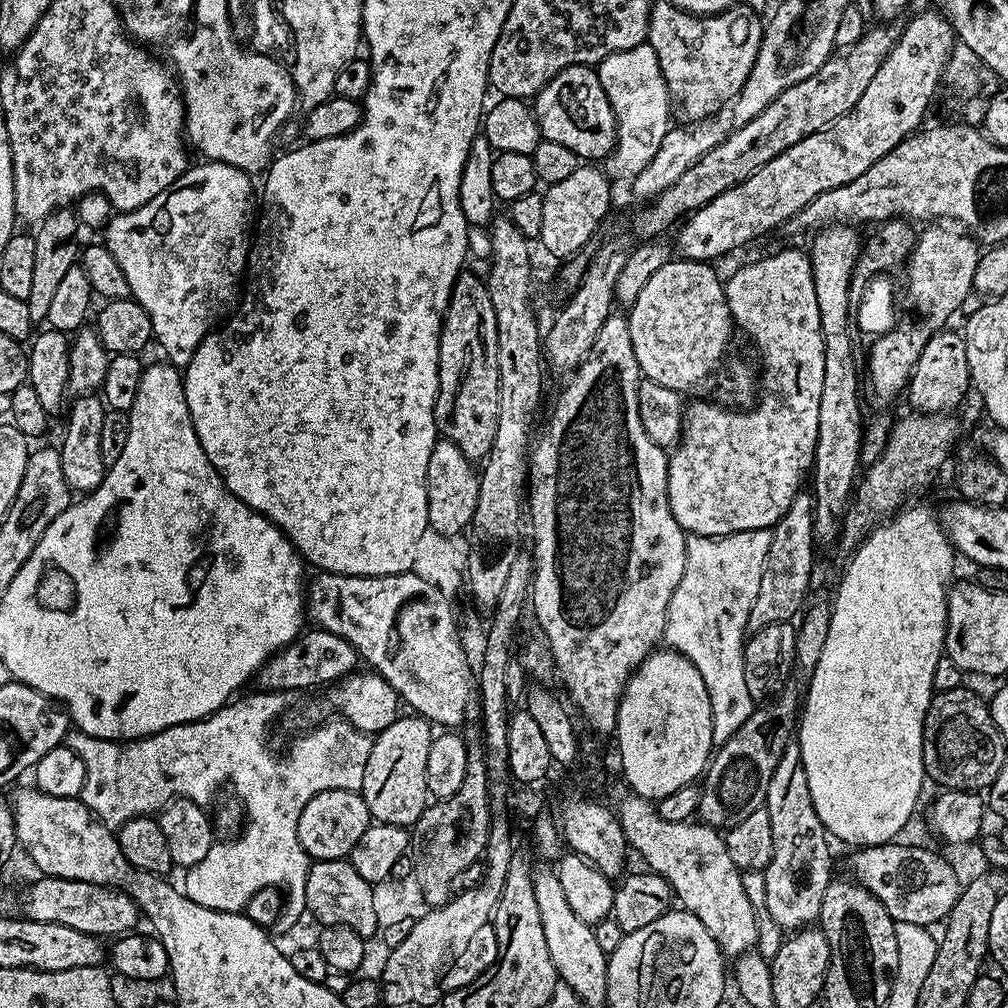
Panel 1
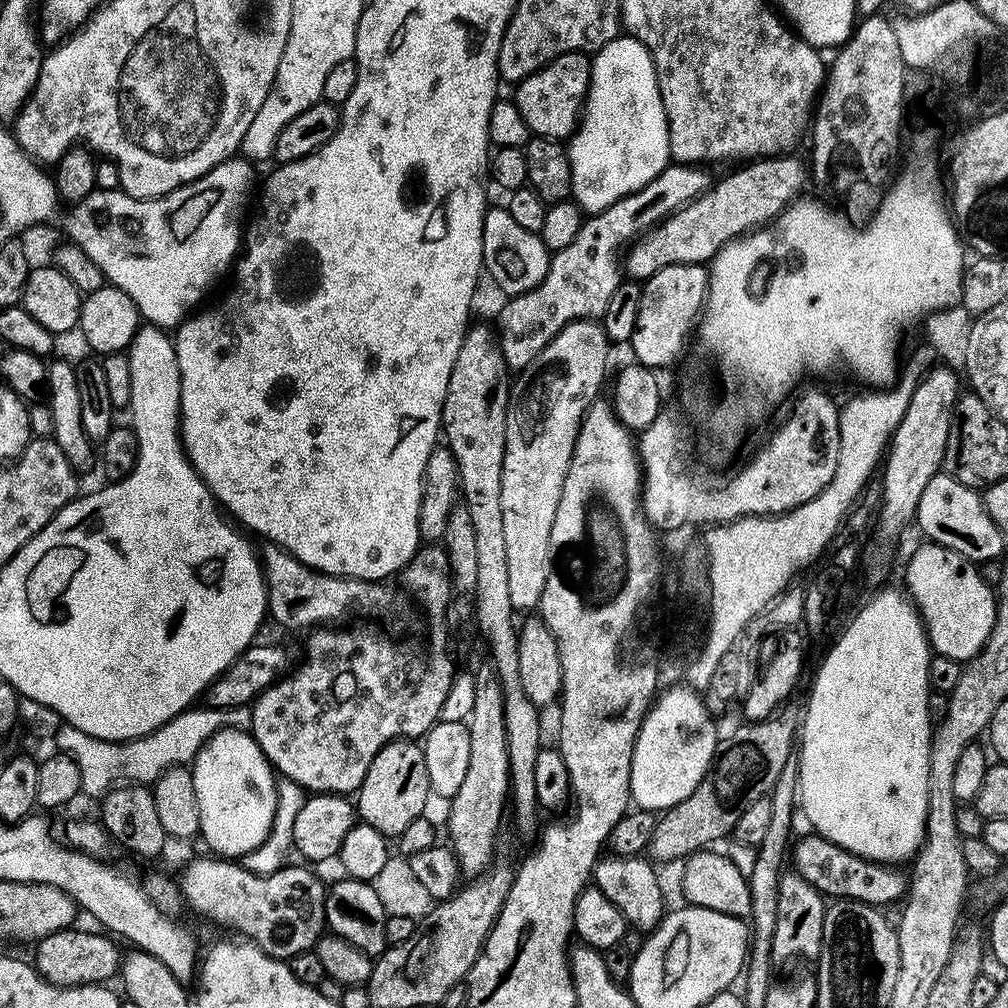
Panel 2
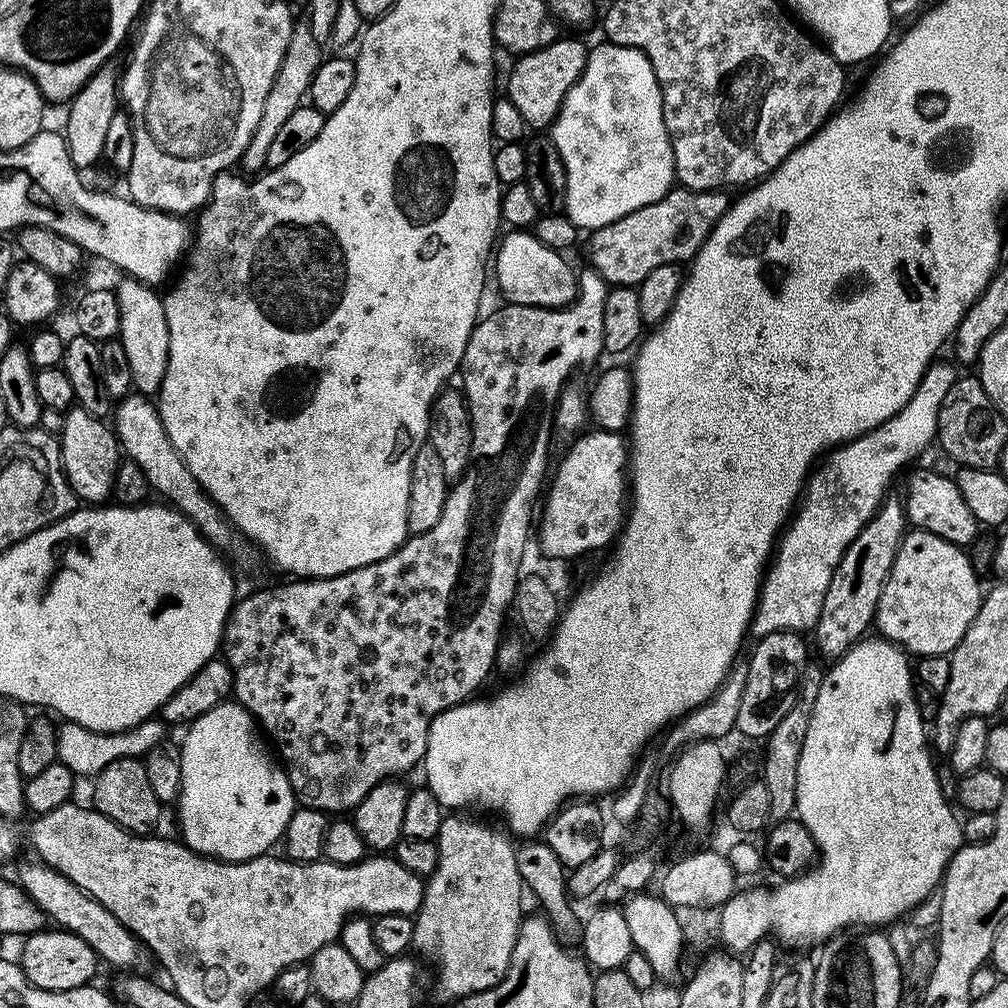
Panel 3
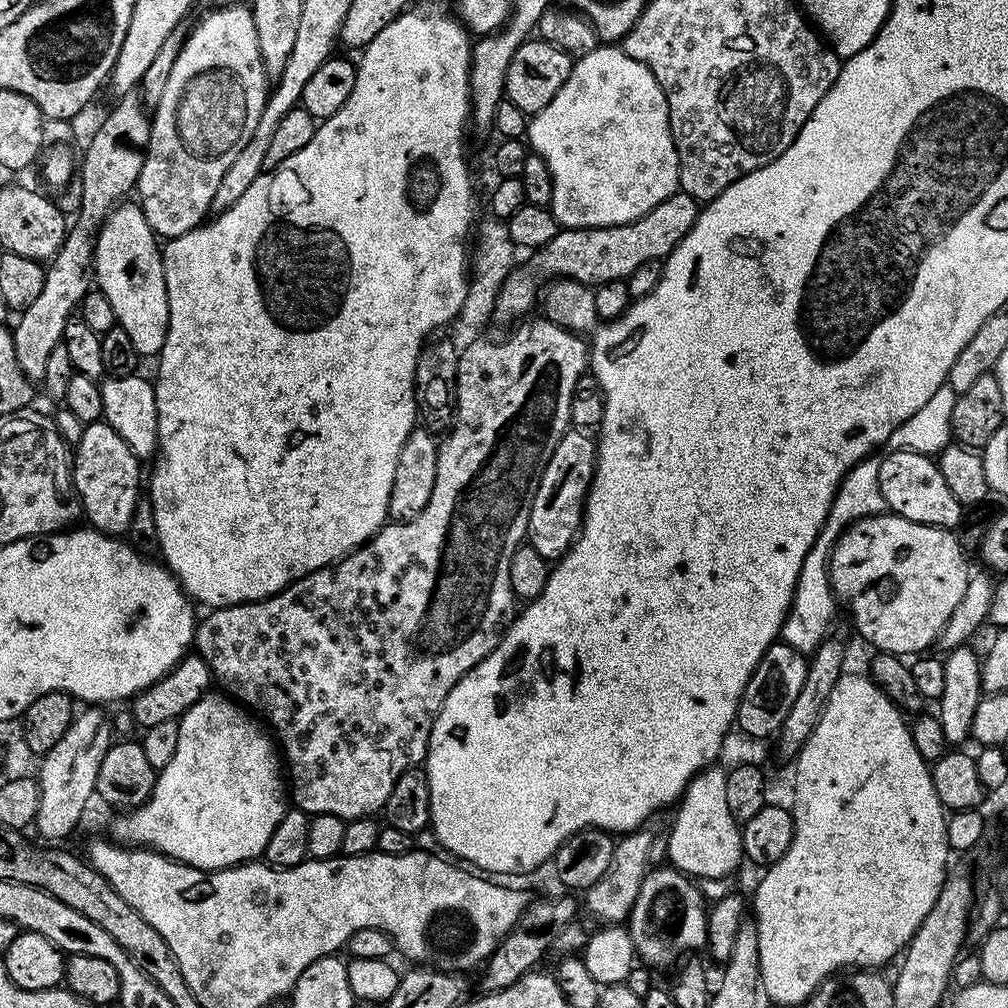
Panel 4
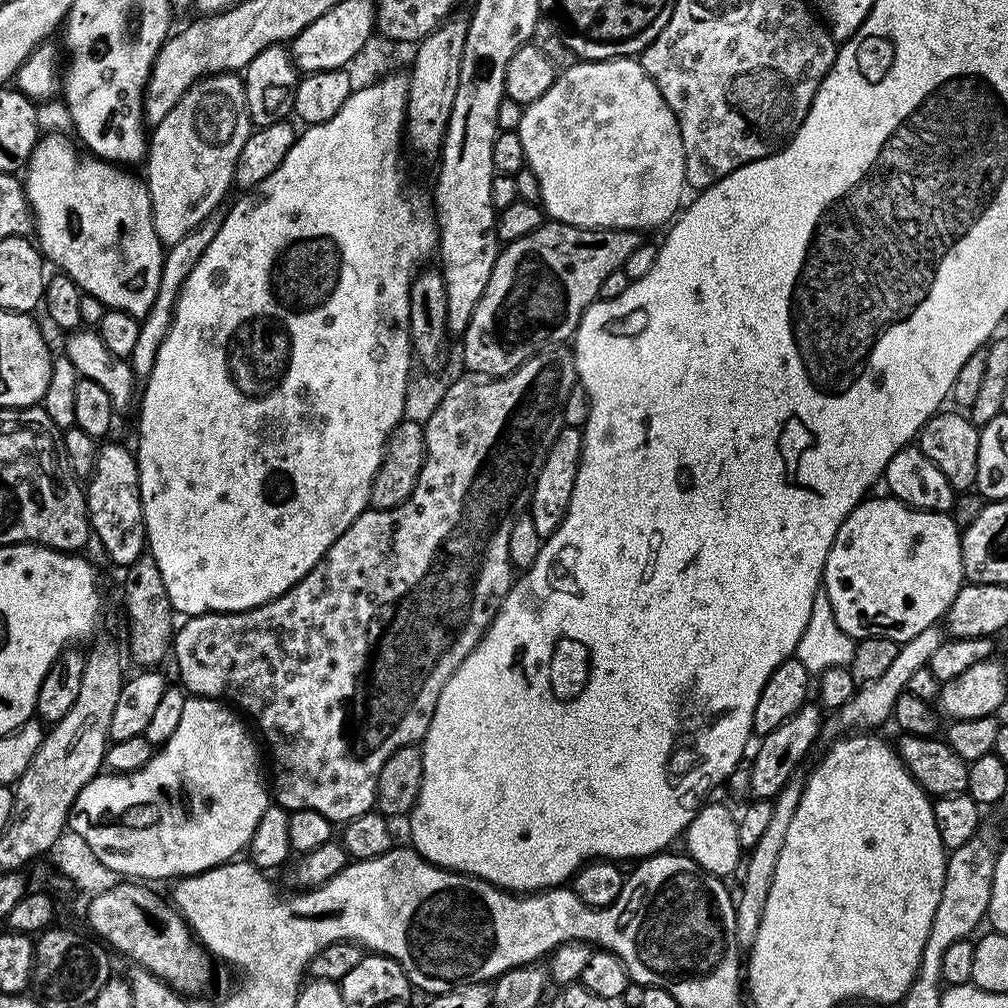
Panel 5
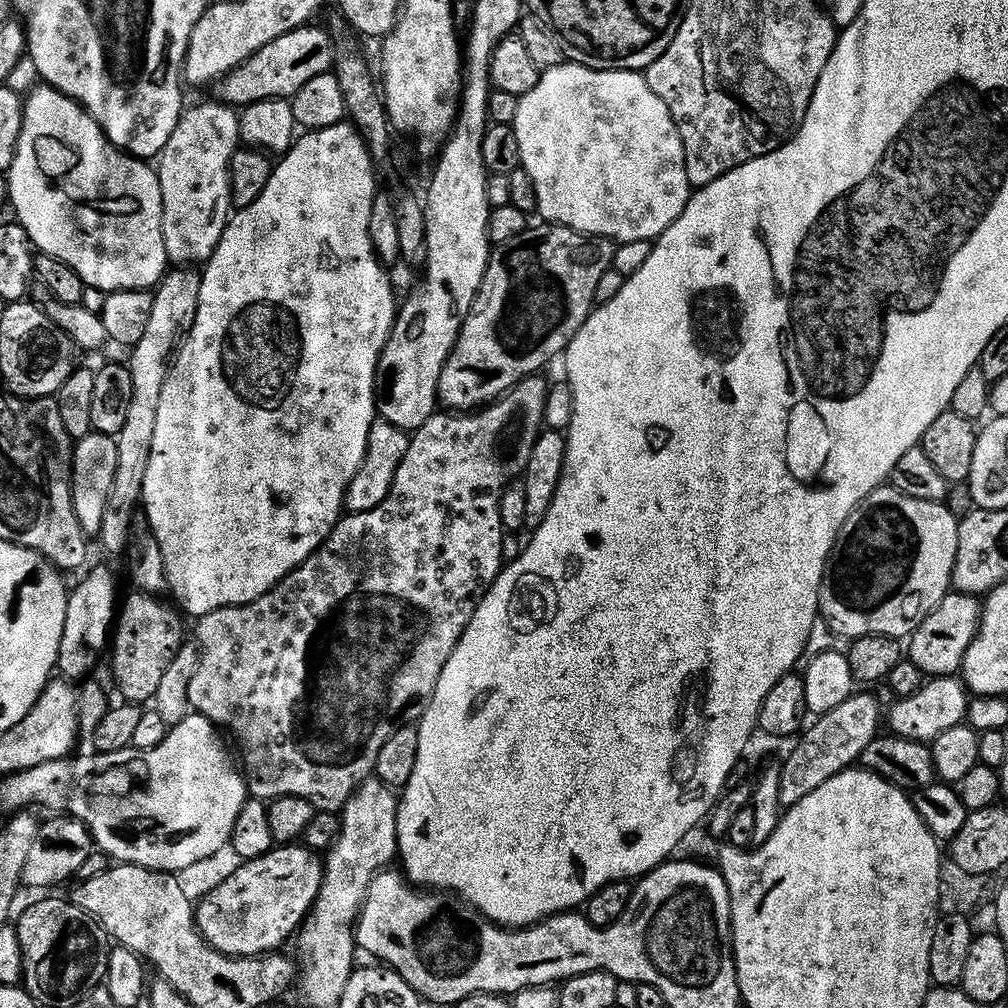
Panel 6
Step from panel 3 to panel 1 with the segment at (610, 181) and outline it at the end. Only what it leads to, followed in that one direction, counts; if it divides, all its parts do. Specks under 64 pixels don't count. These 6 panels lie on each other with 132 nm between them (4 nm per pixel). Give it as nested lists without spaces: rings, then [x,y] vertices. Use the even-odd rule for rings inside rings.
[[[645,42],[630,50],[610,54],[598,66],[598,71],[602,90],[606,90],[606,98],[616,119],[616,147],[606,157],[607,171],[613,177],[633,178],[645,170],[646,164],[654,158],[670,127],[670,101],[662,70],[658,66],[658,54],[654,54]]]

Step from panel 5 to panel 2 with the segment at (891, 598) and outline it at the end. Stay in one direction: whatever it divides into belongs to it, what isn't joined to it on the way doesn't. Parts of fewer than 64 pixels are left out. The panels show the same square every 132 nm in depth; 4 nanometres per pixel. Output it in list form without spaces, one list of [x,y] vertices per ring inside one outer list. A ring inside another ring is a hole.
[[[924,542],[924,545],[913,554],[908,560],[908,569],[904,572],[904,580],[908,583],[908,588],[906,587],[907,595],[910,597],[913,604],[916,605],[916,611],[920,613],[920,618],[924,622],[924,631],[928,633],[928,642],[931,651],[938,656],[945,656],[946,658],[954,658],[961,662],[967,662],[973,660],[975,656],[980,653],[982,646],[990,638],[990,630],[994,630],[994,622],[996,621],[996,592],[987,584],[986,581],[980,577],[980,572],[975,563],[965,558],[962,554],[958,554],[954,550],[950,550],[946,546],[941,544],[933,544],[931,542]]]

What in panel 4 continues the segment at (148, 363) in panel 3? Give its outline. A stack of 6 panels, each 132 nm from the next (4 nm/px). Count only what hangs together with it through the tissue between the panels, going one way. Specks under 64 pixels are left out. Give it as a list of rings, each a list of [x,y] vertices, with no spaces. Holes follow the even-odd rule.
[[[121,202],[112,209],[96,233],[94,284],[110,298],[118,327],[130,334],[137,357],[159,357],[168,333],[168,295],[164,257],[158,237],[139,203]]]

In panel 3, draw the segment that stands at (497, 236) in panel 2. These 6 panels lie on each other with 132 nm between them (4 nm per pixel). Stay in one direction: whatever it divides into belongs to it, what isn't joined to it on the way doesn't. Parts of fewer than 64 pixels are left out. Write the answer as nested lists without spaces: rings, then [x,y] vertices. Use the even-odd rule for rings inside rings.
[[[512,230],[509,236],[499,241],[494,252],[494,276],[504,291],[504,300],[510,304],[529,304],[535,308],[566,308],[576,299],[577,273],[568,269],[565,257],[538,242],[538,238],[528,230]]]

